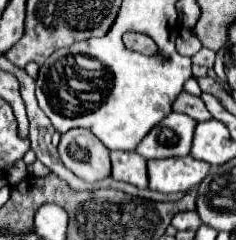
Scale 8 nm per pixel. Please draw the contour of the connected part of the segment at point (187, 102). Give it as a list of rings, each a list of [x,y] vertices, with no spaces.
[[[181,92],[179,98],[175,100],[175,112],[183,112],[187,116],[191,116],[193,120],[197,122],[203,122],[203,120],[211,120],[211,114],[209,110],[205,108],[203,100],[199,96],[193,96],[189,92]]]

